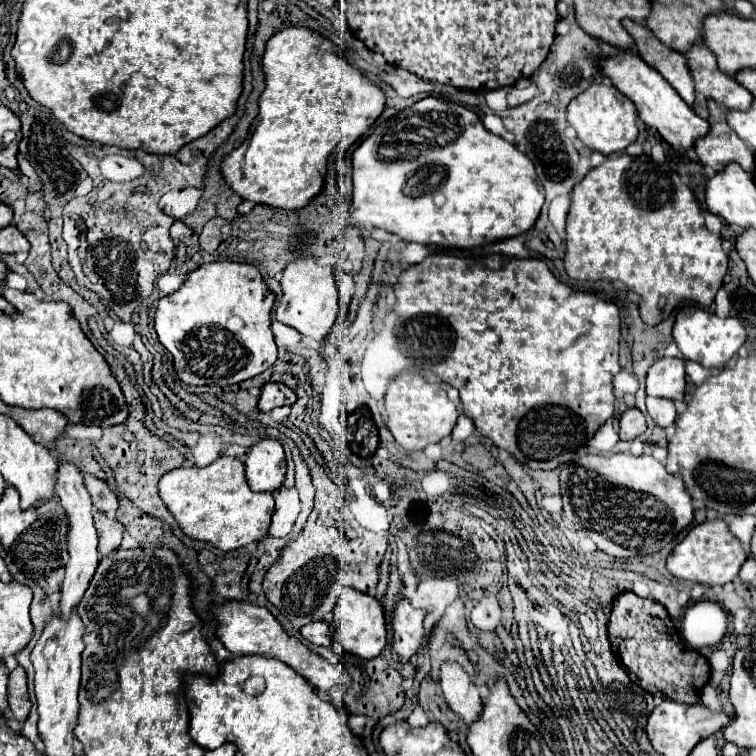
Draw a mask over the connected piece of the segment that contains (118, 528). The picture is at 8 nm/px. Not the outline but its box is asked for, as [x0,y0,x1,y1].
[95,512,123,556]

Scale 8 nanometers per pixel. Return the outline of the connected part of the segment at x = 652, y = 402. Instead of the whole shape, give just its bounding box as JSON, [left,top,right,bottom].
[647,396,677,428]

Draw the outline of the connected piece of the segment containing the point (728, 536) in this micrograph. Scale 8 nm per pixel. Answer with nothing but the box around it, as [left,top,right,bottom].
[667,518,747,586]

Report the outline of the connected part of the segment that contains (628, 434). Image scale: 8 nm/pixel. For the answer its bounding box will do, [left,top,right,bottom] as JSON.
[619,408,647,440]

